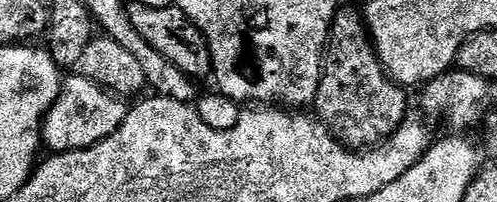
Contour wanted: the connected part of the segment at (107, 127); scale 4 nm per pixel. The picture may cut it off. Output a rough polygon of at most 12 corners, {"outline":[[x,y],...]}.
{"outline":[[86,75],[64,80],[45,116],[53,153],[111,137],[131,107]]}

